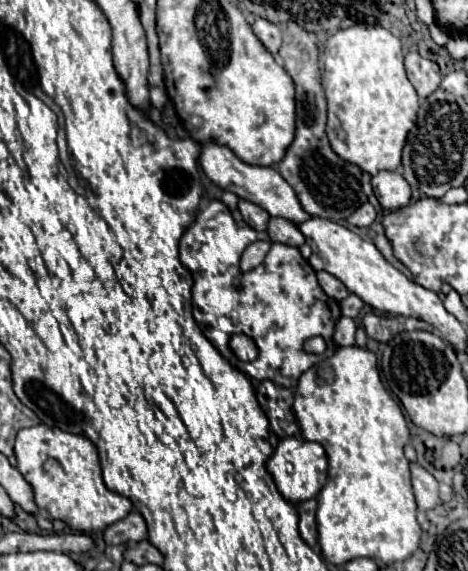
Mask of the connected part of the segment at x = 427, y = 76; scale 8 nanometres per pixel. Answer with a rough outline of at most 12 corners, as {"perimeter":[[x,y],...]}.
{"perimeter":[[405,56],[407,78],[421,98],[441,84],[439,64],[419,56]]}

